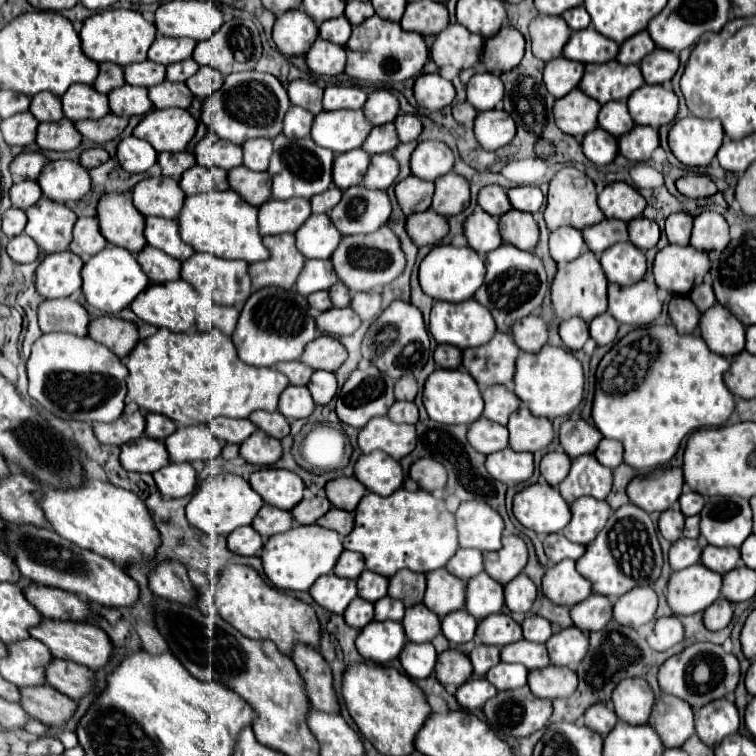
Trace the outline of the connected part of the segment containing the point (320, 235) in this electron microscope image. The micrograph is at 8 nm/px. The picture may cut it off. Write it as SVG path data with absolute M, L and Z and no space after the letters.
M312 214L294 236L296 248L306 258L330 258L342 240L342 234L334 228L332 220L322 214Z

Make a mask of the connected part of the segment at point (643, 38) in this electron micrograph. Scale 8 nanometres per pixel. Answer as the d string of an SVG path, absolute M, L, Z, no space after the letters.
M644 30L644 32L638 32L636 36L628 38L622 46L620 46L620 54L618 54L618 62L620 64L640 64L642 56L650 54L654 50L654 42L650 38L650 34Z

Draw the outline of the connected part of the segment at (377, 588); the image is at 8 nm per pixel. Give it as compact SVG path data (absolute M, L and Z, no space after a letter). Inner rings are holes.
M364 570L356 582L358 582L358 596L366 598L372 604L382 596L386 596L388 592L388 578L378 576L376 572L370 572L370 570Z

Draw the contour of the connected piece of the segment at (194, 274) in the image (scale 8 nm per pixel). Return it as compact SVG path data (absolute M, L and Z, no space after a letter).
M196 252L194 256L186 258L182 262L180 276L192 284L192 288L198 293L198 304L194 308L196 312L196 329L199 332L207 332L214 328L212 316L216 306L232 306L238 310L238 318L242 304L248 300L252 294L250 290L250 276L248 276L248 262L244 260L233 260L212 256L212 254L200 254Z

